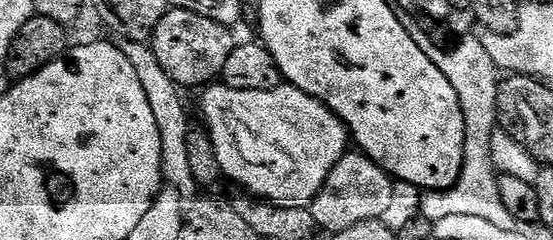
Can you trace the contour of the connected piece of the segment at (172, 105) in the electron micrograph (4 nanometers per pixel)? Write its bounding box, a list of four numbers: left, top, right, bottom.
[117,38,199,204]

